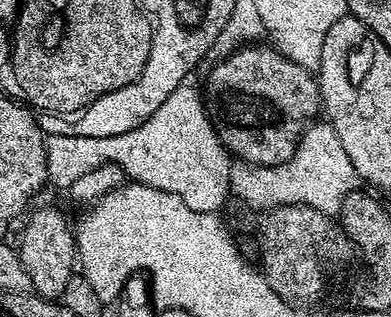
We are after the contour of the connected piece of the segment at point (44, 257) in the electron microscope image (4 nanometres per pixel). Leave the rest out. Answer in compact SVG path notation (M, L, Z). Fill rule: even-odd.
M39 208L33 212L26 217L27 225L23 228L23 237L20 238L19 244L17 243L17 251L29 274L35 295L44 296L46 300L58 301L77 268L73 224L55 208Z

